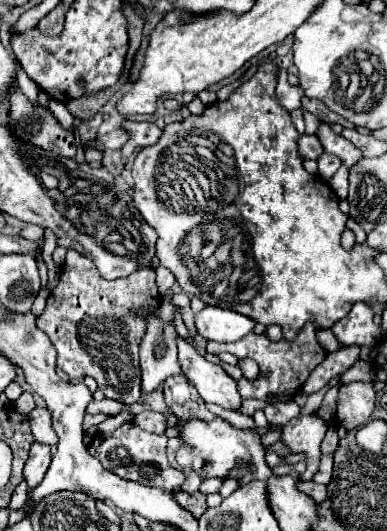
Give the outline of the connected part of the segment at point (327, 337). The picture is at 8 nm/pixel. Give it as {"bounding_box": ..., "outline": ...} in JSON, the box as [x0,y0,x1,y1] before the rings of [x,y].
{"bounding_box":[318,328,340,352],"outline":[[[320,328],[320,330],[318,330],[318,342],[320,342],[320,346],[326,348],[328,352],[340,348],[340,342],[338,342],[338,340],[334,338],[334,334],[332,334],[330,330],[326,330],[326,328]]]}

